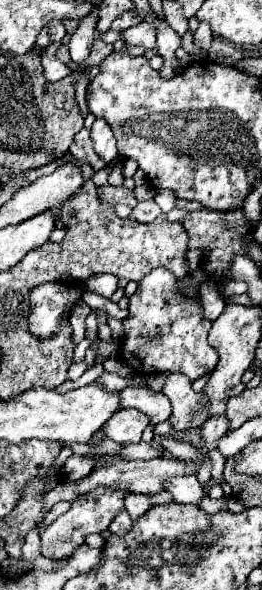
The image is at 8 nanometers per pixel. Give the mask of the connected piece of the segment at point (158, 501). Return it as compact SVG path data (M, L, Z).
M160 491L156 495L128 495L128 499L124 499L124 507L132 519L138 519L150 507L170 503L170 501L172 501L172 495L168 495L168 491Z

